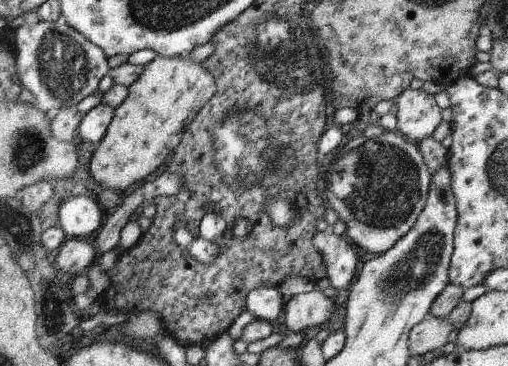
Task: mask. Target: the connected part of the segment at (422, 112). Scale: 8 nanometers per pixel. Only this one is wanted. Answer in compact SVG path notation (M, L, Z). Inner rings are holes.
M408 87L396 102L397 132L417 142L432 137L436 126L442 122L442 112L434 95Z

